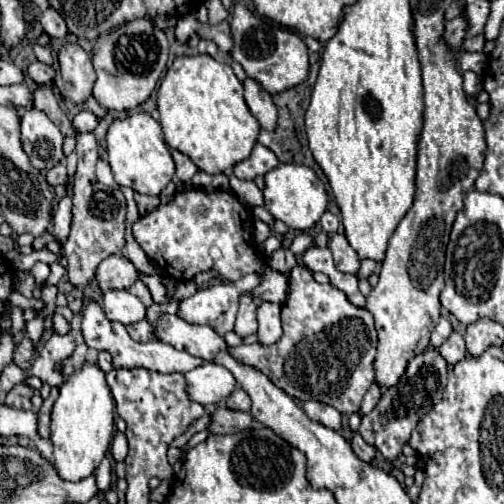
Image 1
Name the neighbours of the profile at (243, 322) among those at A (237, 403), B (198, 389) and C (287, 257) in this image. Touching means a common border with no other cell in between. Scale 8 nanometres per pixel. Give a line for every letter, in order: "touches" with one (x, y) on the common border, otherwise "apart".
A: apart
B: apart
C: apart

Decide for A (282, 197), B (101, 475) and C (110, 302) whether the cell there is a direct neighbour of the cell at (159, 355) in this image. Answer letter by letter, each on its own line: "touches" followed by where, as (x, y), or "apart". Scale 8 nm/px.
A: apart
B: apart
C: touches (112, 319)

